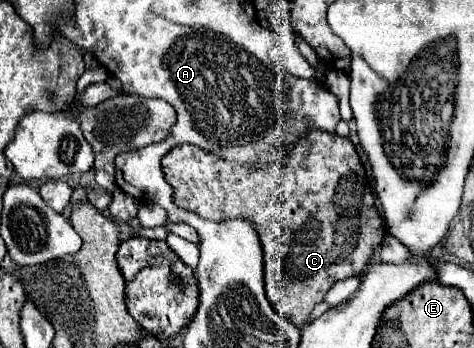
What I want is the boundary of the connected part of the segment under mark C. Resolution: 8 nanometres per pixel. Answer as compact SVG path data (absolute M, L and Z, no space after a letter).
M309 130L293 148L285 164L269 164L263 168L247 168L219 160L193 144L173 148L163 158L165 180L173 184L173 200L177 206L191 210L209 220L231 220L237 216L255 222L265 260L265 290L271 306L297 328L303 328L327 290L343 278L359 276L373 250L383 242L385 224L375 208L373 192L367 184L365 168L355 152L355 146L337 134Z

